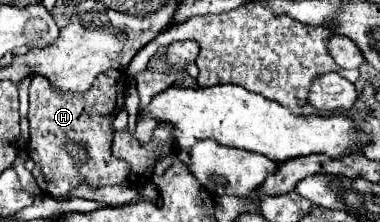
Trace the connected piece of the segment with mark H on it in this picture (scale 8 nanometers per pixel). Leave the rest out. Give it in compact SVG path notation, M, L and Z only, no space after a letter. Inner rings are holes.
M119 70L103 72L95 78L95 84L83 92L63 92L47 84L45 78L37 76L29 86L29 128L31 138L27 144L27 154L35 162L33 176L41 192L53 200L67 200L79 184L91 188L125 184L129 180L129 164L125 160L115 160L111 152L113 140L113 120L125 104L127 76ZM63 142L81 142L87 148L89 162L75 164L65 152Z

